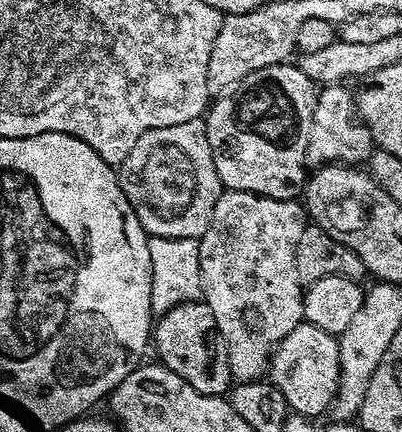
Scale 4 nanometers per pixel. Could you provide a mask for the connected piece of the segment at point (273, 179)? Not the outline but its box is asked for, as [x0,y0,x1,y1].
[201,58,320,200]

